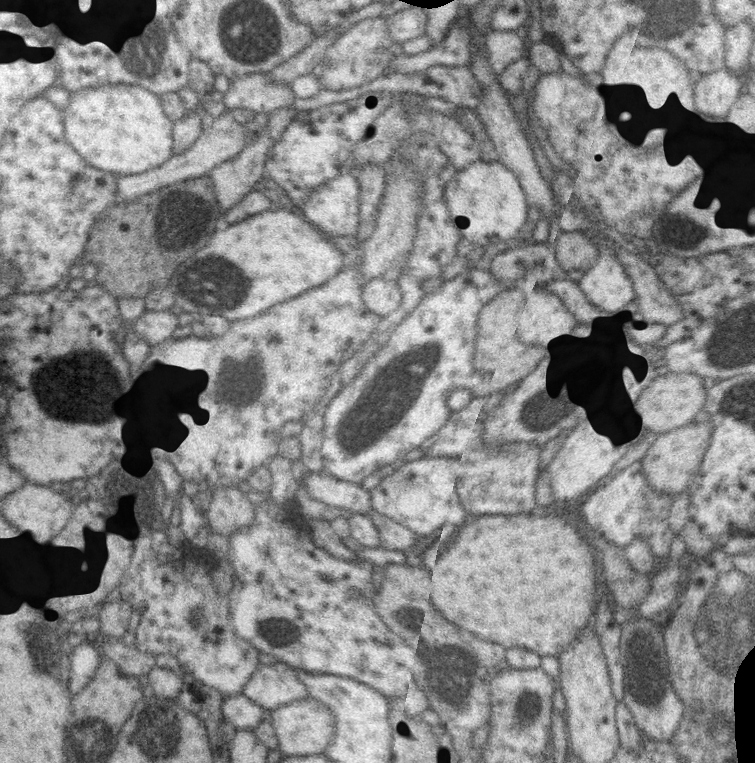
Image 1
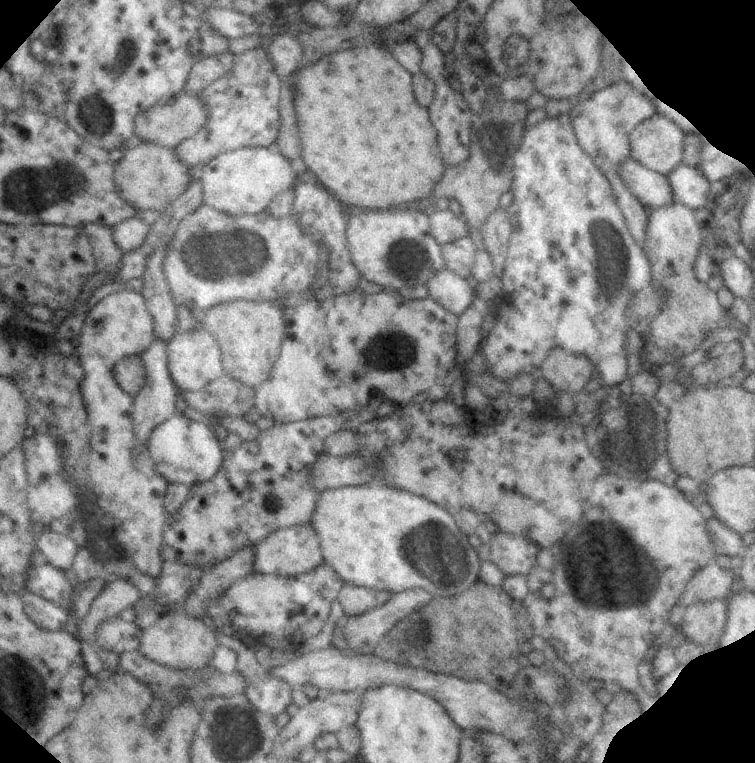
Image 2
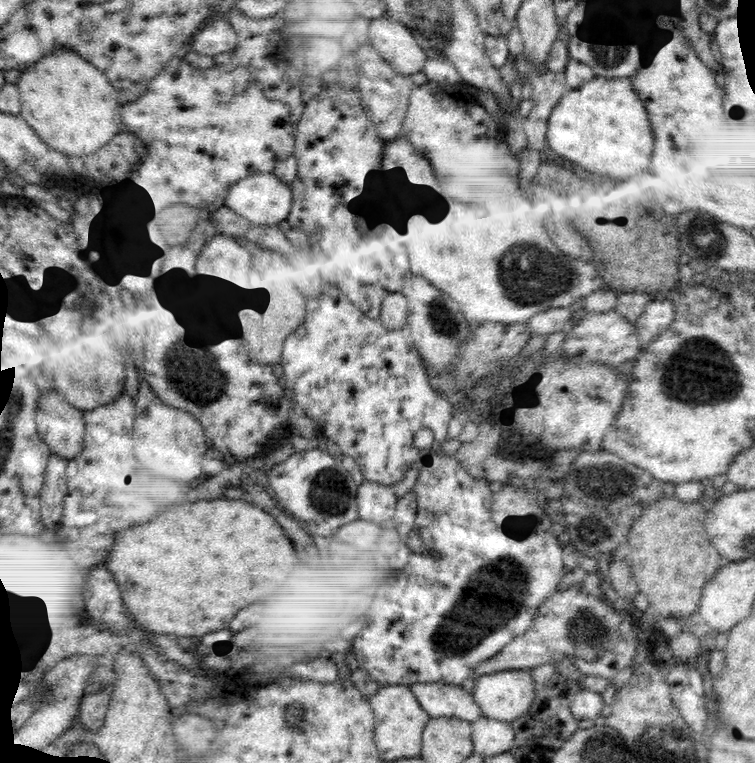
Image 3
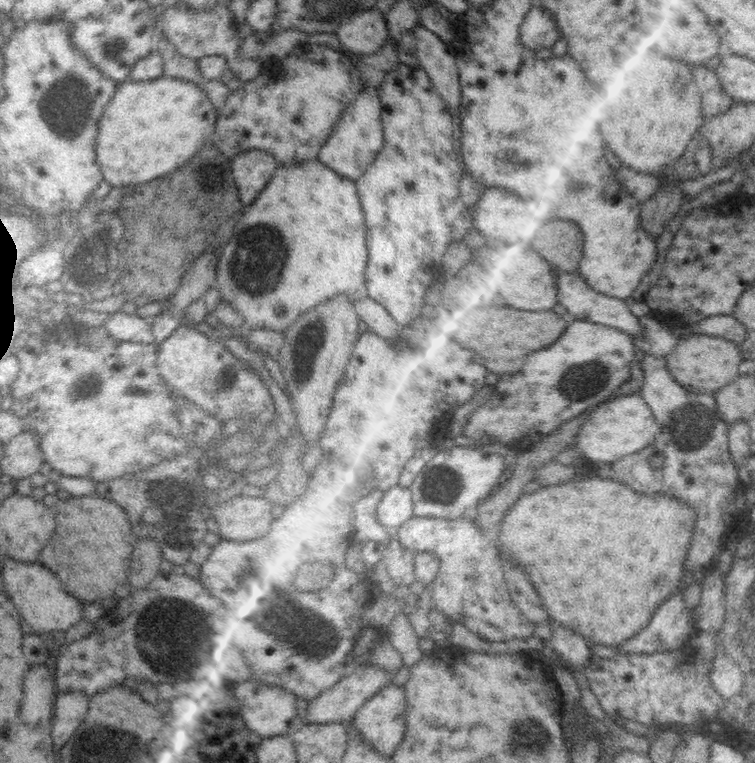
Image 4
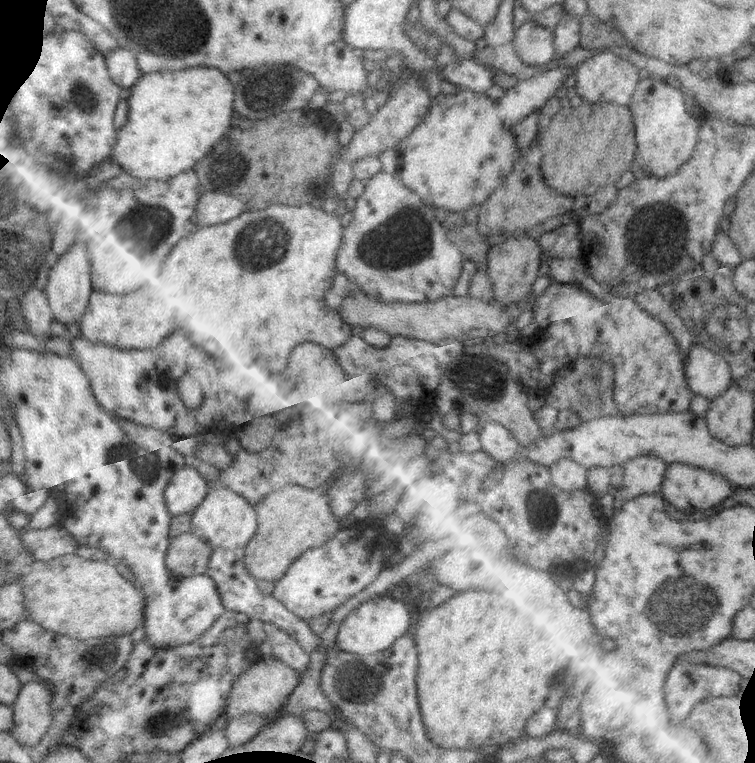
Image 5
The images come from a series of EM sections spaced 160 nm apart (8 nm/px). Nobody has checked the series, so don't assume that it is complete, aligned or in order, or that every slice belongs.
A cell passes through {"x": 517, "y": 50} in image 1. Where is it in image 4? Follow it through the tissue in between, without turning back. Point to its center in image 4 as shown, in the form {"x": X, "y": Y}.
{"x": 538, "y": 30}

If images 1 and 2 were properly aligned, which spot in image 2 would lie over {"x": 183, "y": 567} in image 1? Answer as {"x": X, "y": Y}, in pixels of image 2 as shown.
{"x": 648, "y": 355}

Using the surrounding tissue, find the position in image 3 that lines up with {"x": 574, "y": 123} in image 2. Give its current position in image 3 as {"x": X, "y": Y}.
{"x": 382, "y": 701}

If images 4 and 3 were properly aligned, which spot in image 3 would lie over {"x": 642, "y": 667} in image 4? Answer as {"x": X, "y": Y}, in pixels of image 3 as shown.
{"x": 118, "y": 649}

